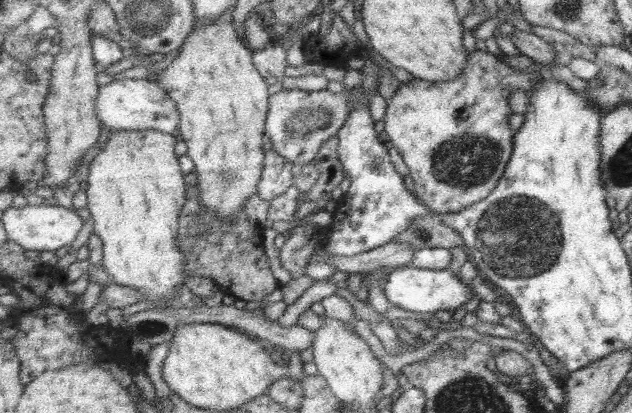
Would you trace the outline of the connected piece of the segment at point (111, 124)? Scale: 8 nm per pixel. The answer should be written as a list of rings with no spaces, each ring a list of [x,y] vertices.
[[[149,78],[122,79],[101,86],[97,98],[97,113],[101,122],[112,133],[154,129],[163,133],[175,134],[176,130],[181,128],[182,122],[181,112],[171,94],[160,83]]]

